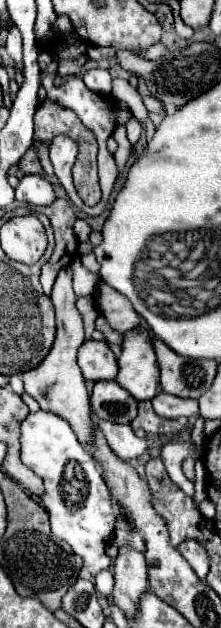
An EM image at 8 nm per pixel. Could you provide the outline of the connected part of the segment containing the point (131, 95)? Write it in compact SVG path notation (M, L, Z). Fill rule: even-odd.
M113 79L113 91L111 91L111 95L117 97L121 103L125 103L125 105L129 107L129 111L131 111L141 123L145 123L145 127L147 127L147 139L151 139L155 127L153 127L153 123L151 123L151 119L149 119L149 115L147 115L147 109L145 109L145 105L143 105L143 101L141 101L139 91L137 91L135 87L131 87L129 81L125 81L125 79Z

